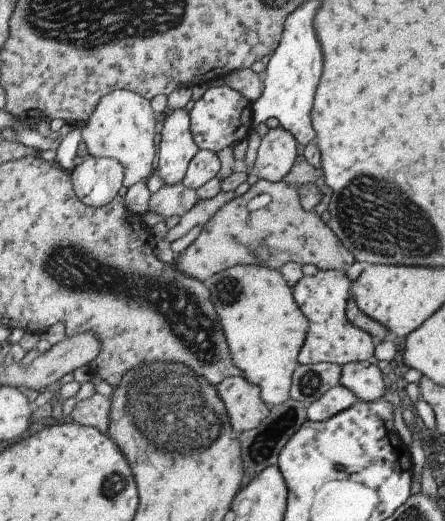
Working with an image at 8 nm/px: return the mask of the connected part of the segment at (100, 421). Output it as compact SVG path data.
M95 392L91 396L77 401L69 416L73 423L89 425L104 431L108 427L109 413L110 397Z

